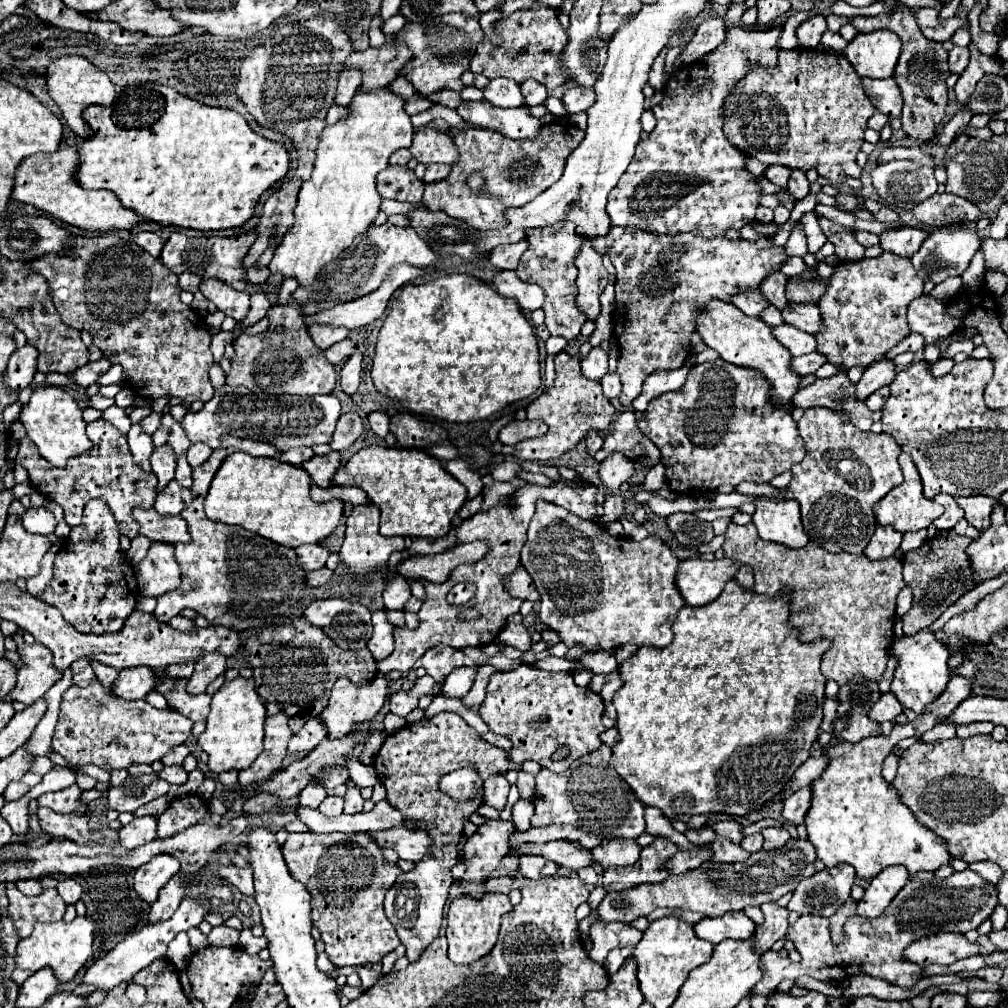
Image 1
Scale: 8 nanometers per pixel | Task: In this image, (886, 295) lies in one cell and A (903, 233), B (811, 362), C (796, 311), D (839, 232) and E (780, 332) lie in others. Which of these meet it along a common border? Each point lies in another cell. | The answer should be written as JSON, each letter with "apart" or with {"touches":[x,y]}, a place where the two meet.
{"A":{"touches":[895,253]},"B":{"touches":[822,354]},"C":{"touches":[820,319]},"D":{"touches":[853,260]},"E":{"touches":[815,342]}}

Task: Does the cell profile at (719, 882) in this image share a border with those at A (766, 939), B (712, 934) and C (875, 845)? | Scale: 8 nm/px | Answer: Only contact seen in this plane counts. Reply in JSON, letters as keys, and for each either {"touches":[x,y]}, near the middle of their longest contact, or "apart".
{"A":{"touches":[767,902]},"B":{"touches":[724,914]},"C":{"touches":[813,847]}}

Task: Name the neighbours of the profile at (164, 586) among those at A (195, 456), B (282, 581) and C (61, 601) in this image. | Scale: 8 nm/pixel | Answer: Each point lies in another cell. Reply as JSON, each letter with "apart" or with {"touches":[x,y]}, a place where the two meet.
{"A":"apart","B":{"touches":[179,570]},"C":{"touches":[135,580]}}

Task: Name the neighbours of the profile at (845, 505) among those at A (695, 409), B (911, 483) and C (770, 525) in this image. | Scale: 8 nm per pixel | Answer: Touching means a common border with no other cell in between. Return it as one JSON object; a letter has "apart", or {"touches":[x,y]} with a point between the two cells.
{"A":{"touches":[804,446]},"B":{"touches":[891,489]},"C":{"touches":[804,528]}}

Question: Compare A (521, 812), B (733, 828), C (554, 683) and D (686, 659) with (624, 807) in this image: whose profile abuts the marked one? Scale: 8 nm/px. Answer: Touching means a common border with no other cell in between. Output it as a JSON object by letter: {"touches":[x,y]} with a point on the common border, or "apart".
{"A":{"touches":[534,811]},"B":"apart","C":{"touches":[572,762]},"D":{"touches":[623,779]}}

